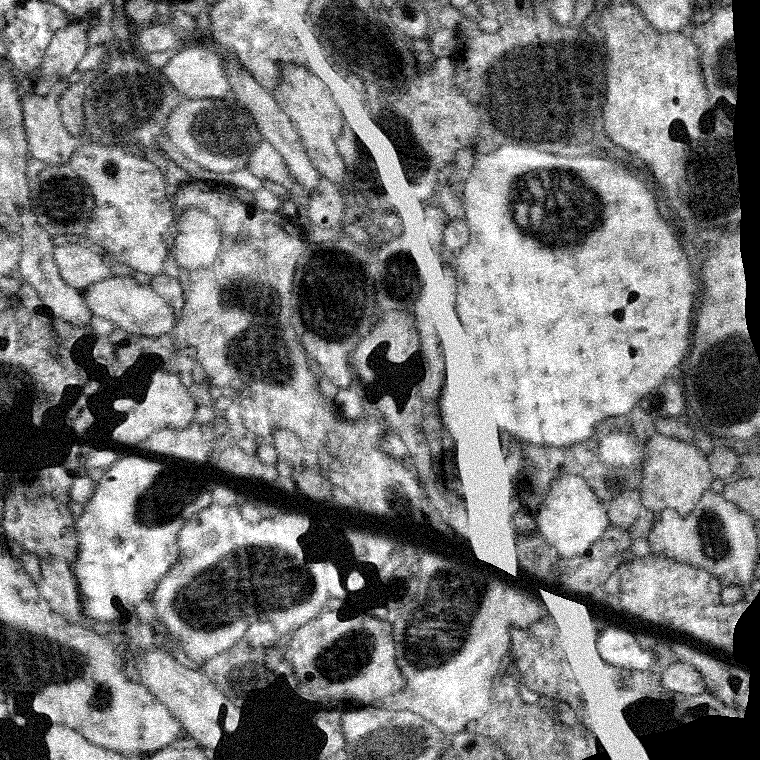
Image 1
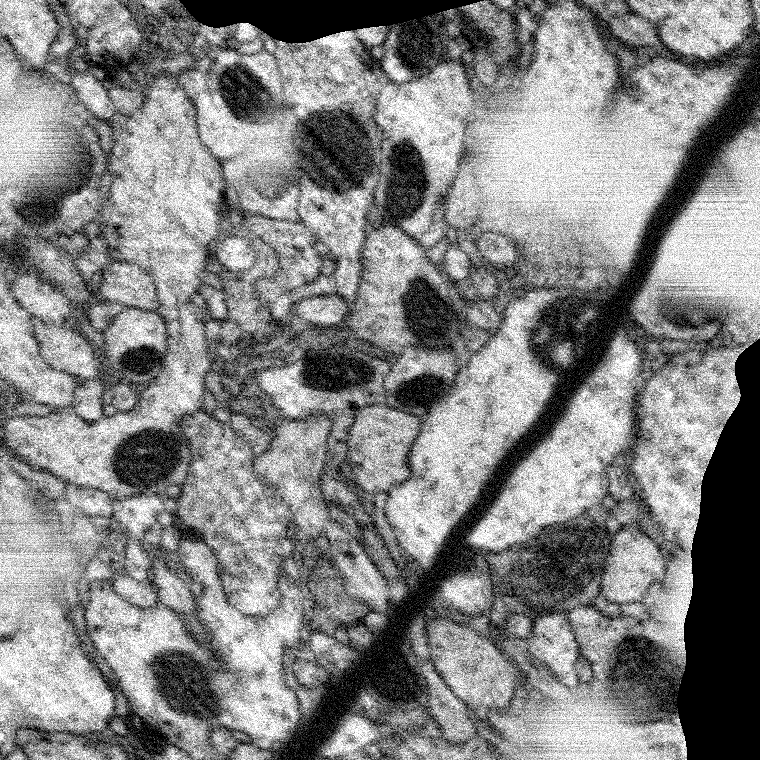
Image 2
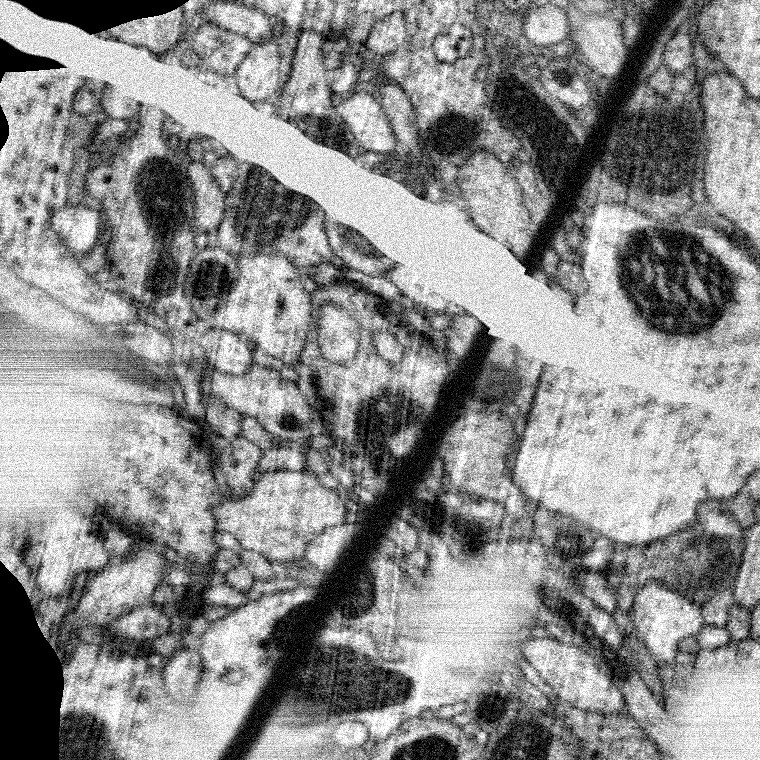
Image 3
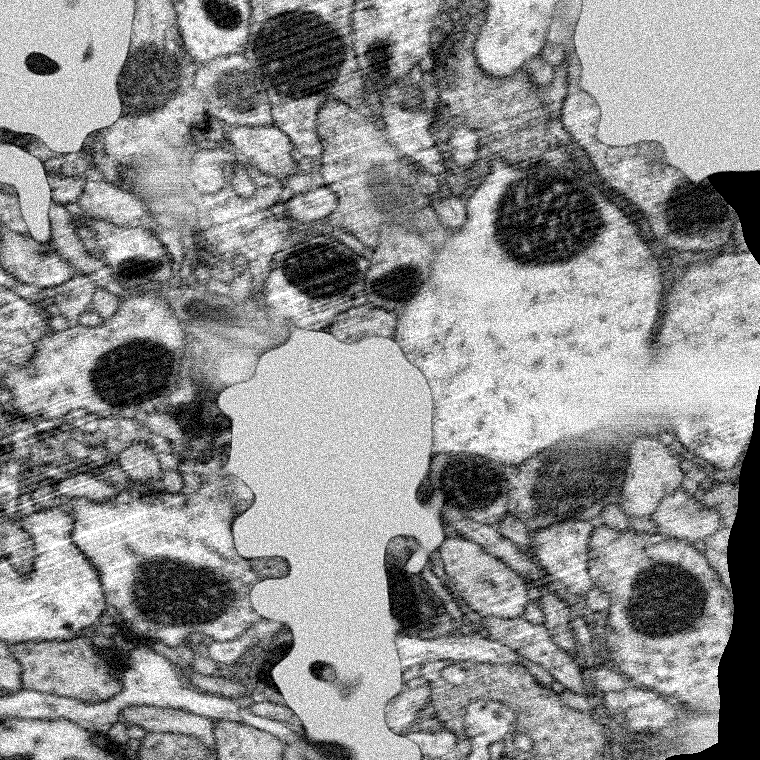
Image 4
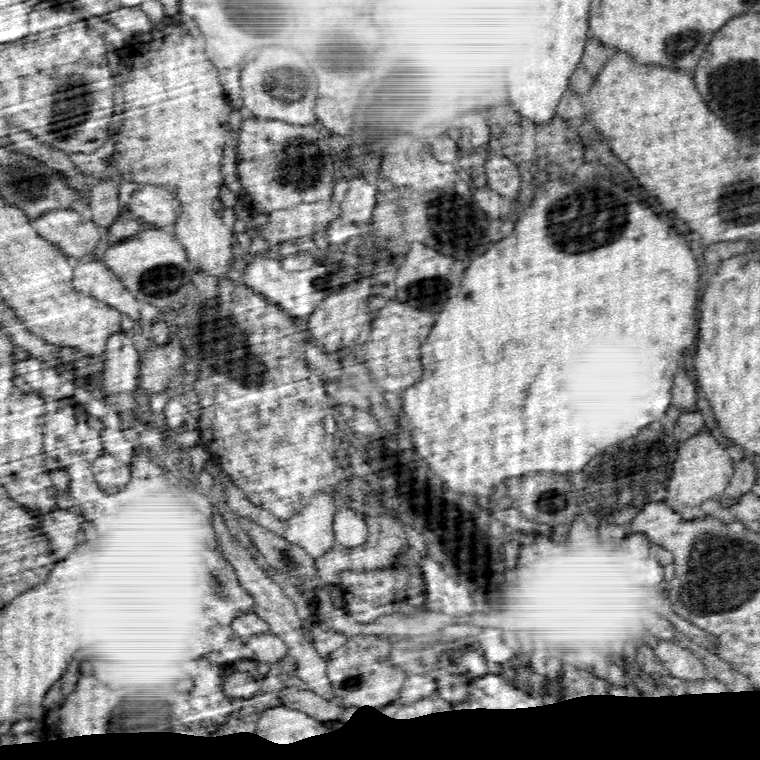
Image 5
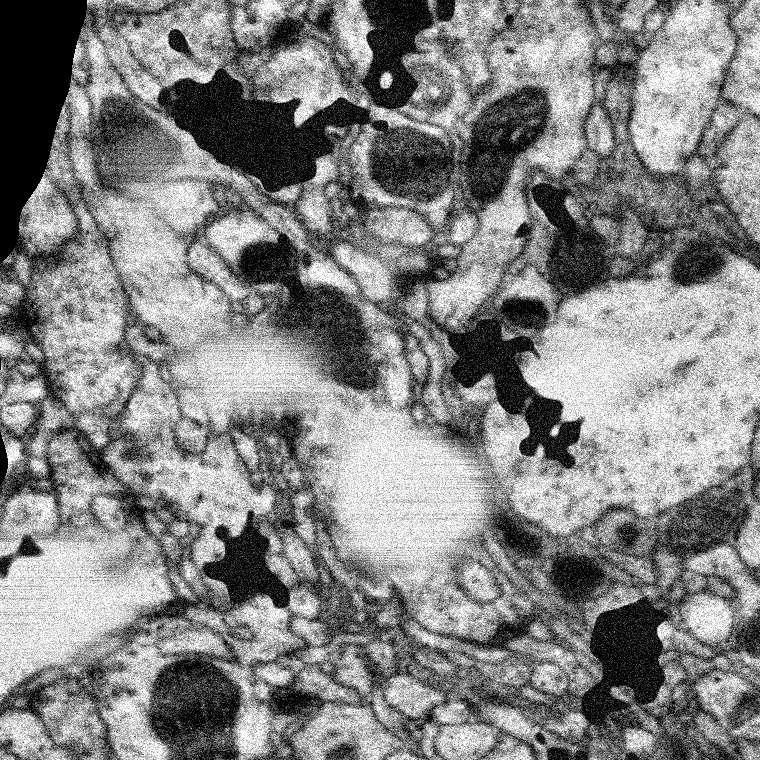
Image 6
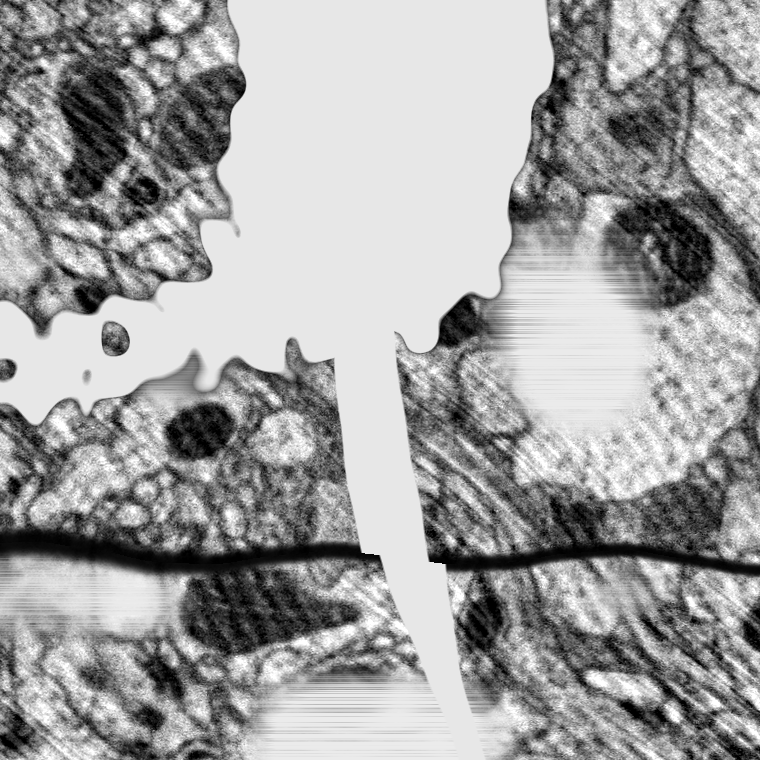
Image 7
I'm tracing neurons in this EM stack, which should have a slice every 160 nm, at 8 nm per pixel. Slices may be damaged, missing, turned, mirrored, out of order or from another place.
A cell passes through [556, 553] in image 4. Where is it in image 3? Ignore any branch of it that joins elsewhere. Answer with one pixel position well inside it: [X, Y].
[663, 620]

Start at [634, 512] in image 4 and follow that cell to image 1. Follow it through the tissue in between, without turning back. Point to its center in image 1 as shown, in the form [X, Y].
[675, 475]

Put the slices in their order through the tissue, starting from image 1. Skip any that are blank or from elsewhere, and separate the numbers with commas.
1, 3, 7, 4, 2, 5, 6

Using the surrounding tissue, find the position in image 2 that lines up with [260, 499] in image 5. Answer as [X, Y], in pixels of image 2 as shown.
[226, 601]

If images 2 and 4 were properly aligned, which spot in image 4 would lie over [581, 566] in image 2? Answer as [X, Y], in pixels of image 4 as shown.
[596, 492]

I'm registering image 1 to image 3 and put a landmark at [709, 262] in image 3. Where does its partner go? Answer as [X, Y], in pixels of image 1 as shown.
[594, 199]

